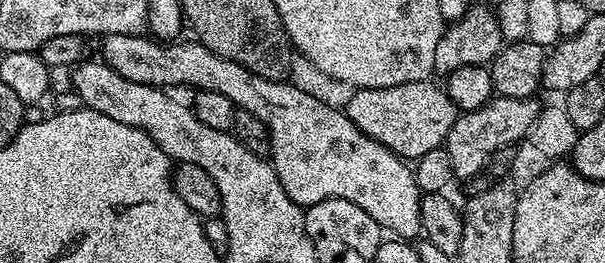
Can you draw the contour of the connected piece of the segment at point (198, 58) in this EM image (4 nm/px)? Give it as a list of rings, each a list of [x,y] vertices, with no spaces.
[[[111,34],[100,41],[100,59],[115,74],[123,74],[130,82],[139,82],[152,88],[173,90],[176,84],[190,84],[193,90],[218,92],[236,104],[242,112],[250,112],[259,118],[269,131],[269,152],[271,163],[283,190],[291,202],[300,204],[302,209],[307,209],[315,202],[327,198],[343,198],[347,202],[355,202],[359,210],[367,210],[371,218],[386,233],[400,238],[406,242],[422,235],[421,231],[421,188],[415,182],[413,169],[402,157],[396,156],[387,146],[375,142],[351,118],[339,108],[325,105],[311,94],[304,93],[295,85],[283,80],[268,80],[261,72],[253,72],[249,68],[239,66],[239,62],[231,62],[219,54],[215,54],[206,44],[189,38],[186,44],[169,42],[164,48],[164,43],[150,38],[148,35],[132,36],[131,34]]]

